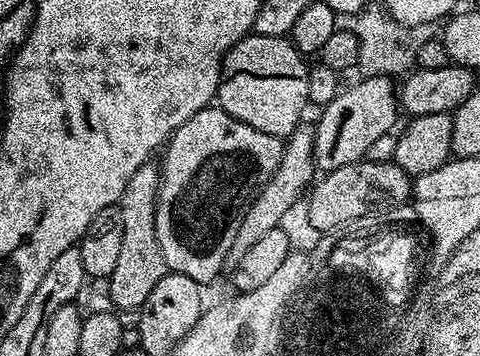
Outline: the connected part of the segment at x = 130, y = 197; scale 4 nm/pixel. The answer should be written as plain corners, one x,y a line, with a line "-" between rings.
147,163
128,179
128,187
122,192
120,208
124,215
124,240
120,246
120,256
116,268
108,279
110,285
110,301
115,310
141,310
143,303
148,299
152,287
164,279
167,267
164,255
160,251
160,243
156,239
156,203
158,202
158,183
160,169
157,164

